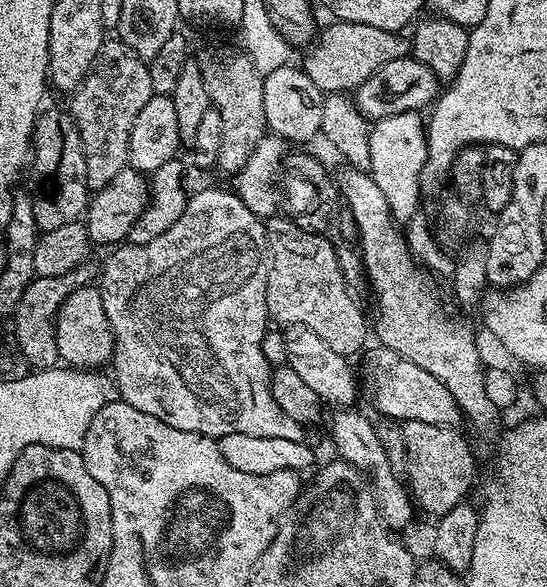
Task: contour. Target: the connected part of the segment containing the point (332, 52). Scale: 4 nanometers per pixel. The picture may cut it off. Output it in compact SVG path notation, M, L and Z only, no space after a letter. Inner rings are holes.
M352 22L330 23L332 26L320 29L317 37L306 47L301 68L317 84L317 88L327 94L354 92L375 70L380 70L389 60L401 60L411 54L410 37L402 33L373 28L369 24L353 24Z

